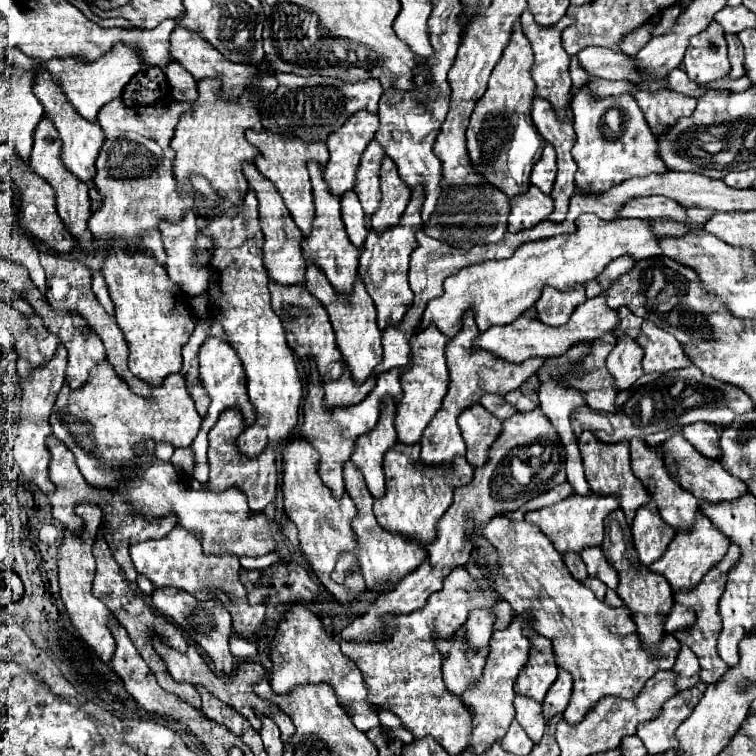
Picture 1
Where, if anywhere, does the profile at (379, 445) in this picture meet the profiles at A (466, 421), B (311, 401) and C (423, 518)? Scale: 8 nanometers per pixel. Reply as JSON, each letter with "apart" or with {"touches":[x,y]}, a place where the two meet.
{"A":"apart","B":{"touches":[365,432]},"C":{"touches":[383,473]}}

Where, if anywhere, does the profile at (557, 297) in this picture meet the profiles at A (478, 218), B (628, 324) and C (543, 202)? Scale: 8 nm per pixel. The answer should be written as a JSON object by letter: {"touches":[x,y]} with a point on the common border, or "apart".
{"A":"apart","B":"apart","C":"apart"}

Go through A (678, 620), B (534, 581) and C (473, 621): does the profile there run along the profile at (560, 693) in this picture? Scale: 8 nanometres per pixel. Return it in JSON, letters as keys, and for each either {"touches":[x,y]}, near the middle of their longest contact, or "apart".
{"A":"apart","B":{"touches":[571,687]},"C":"apart"}

